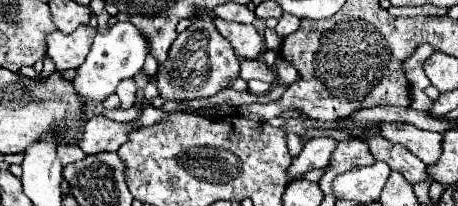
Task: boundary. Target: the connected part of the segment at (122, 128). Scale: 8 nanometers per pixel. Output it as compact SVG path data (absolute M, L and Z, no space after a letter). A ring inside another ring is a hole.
M99 114L87 120L79 146L83 148L85 154L117 152L121 144L127 142L129 132L131 132L131 122L113 122L103 114Z

